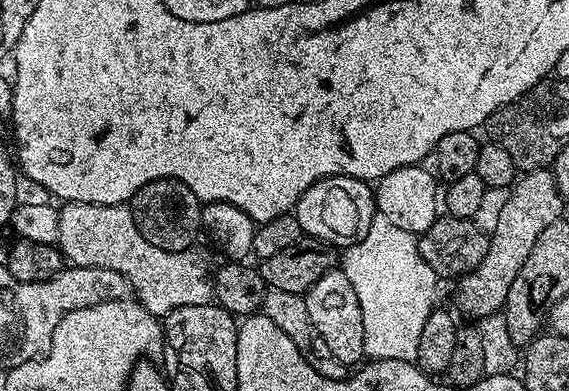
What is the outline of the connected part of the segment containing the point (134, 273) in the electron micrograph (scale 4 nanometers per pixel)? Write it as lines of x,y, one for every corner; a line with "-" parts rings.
65,204
57,213
57,238
55,241
61,255
75,268
102,268
115,270
129,283
130,289
139,297
139,302
153,316
164,318
171,310
179,310
179,306
199,306
208,304
214,299
211,267
197,250
187,252
168,252
159,250
159,246
151,246
143,234
139,234
139,226
135,226
135,218
125,204

